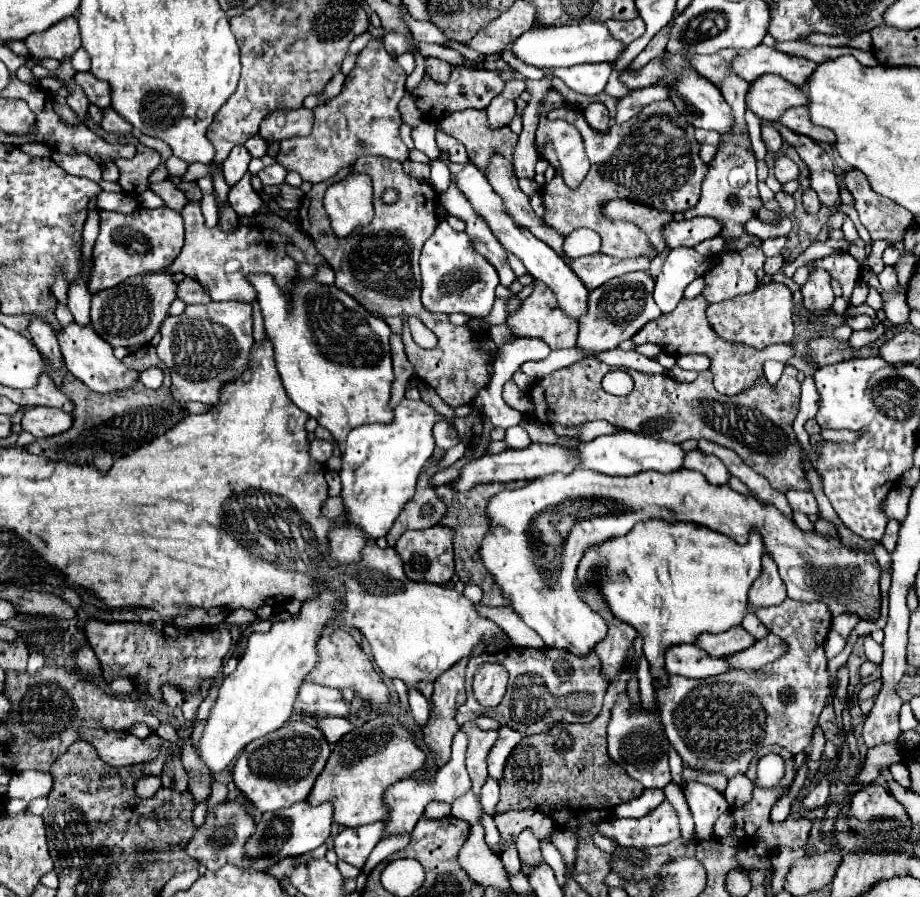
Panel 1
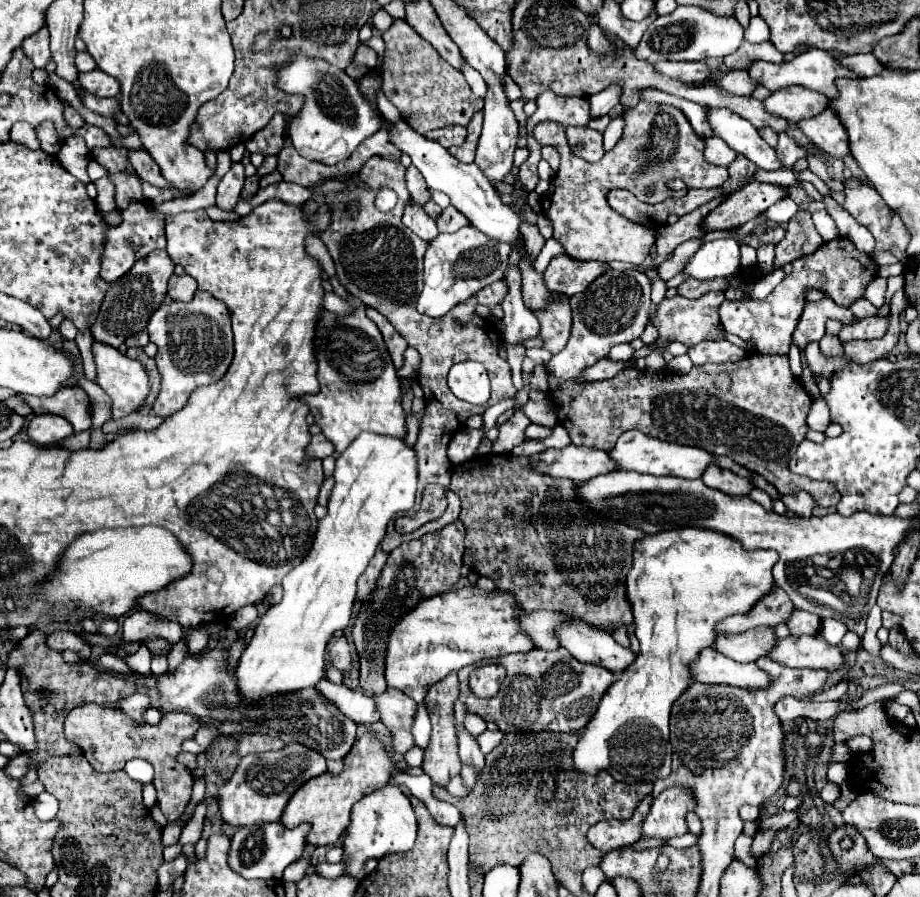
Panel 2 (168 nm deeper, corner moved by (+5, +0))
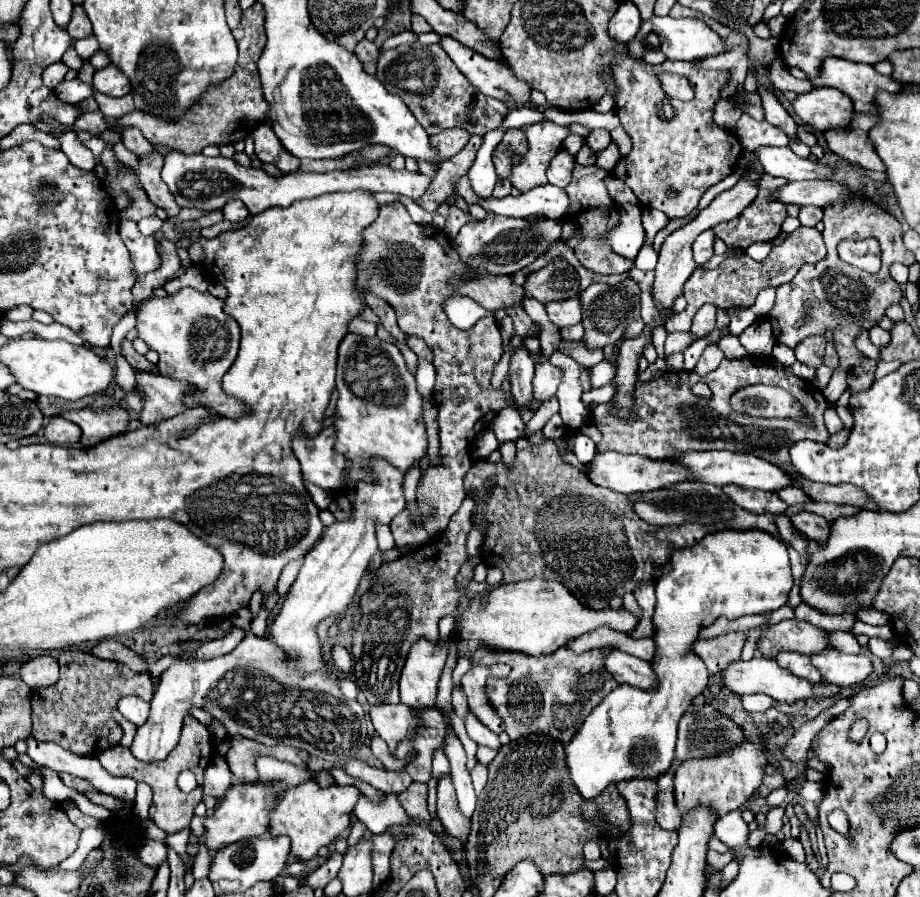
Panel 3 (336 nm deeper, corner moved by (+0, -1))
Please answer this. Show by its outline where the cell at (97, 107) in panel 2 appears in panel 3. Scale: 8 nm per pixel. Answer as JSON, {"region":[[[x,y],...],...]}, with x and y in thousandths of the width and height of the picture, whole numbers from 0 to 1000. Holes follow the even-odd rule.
{"region":[[[78,88],[78,90],[67,90],[63,95],[63,99],[59,99],[59,104],[63,104],[65,113],[87,115],[87,113],[91,113],[91,110],[96,110],[100,106],[100,97],[85,90],[85,88]]]}

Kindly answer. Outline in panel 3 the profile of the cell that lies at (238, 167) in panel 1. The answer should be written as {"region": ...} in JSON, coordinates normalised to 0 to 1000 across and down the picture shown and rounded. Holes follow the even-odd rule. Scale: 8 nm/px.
{"region":[[[248,224],[248,231],[243,231],[243,242],[252,249],[263,249],[270,242],[270,233],[265,233],[263,224]]]}

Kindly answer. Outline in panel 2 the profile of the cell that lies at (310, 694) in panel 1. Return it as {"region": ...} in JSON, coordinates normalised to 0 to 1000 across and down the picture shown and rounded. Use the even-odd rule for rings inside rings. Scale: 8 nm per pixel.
{"region":[[[347,758],[342,763],[342,767],[349,771],[349,776],[360,780],[384,805],[403,807],[403,805],[412,803],[412,796],[408,792],[403,776],[386,771],[386,769],[377,767],[375,763],[362,763],[358,758]]]}

